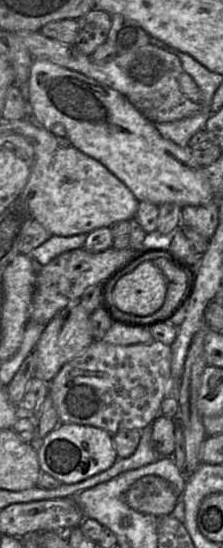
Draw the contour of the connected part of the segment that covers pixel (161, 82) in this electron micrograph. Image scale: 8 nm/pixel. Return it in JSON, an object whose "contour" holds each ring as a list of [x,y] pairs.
{"contour":[[[18,32],[16,34],[19,41],[26,47],[35,59],[46,59],[57,65],[70,70],[77,71],[90,77],[124,95],[131,104],[137,108],[142,115],[154,124],[172,122],[190,117],[201,110],[198,103],[190,101],[182,92],[179,84],[179,76],[184,72],[180,59],[153,44],[148,44],[140,48],[132,49],[122,54],[118,54],[113,60],[107,63],[95,63],[91,56],[79,53],[73,45],[62,44],[61,42],[43,36],[40,32]]]}

